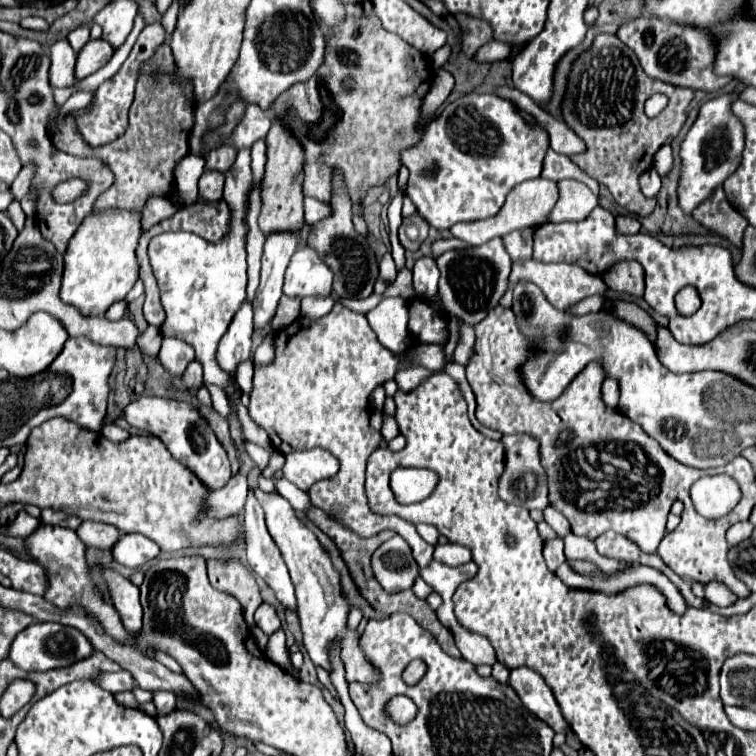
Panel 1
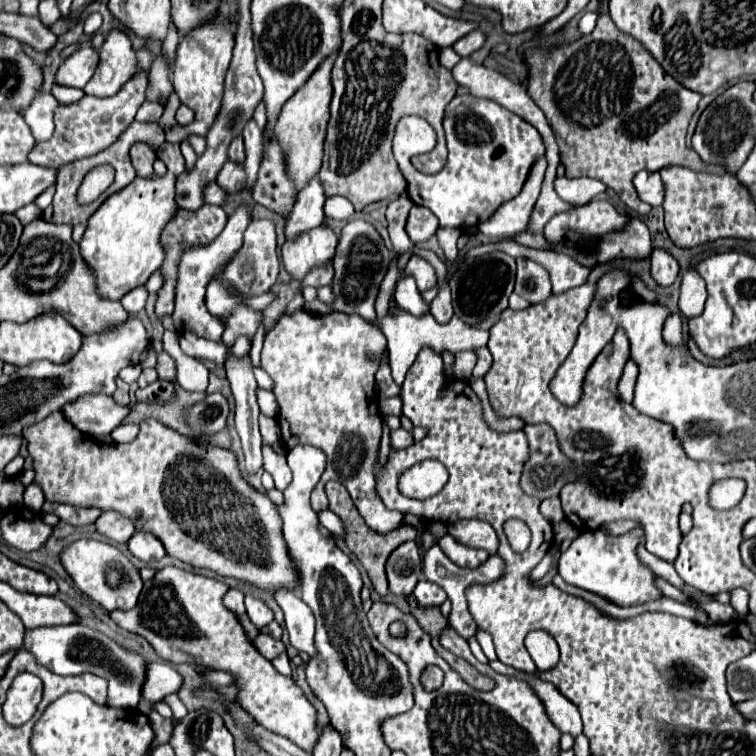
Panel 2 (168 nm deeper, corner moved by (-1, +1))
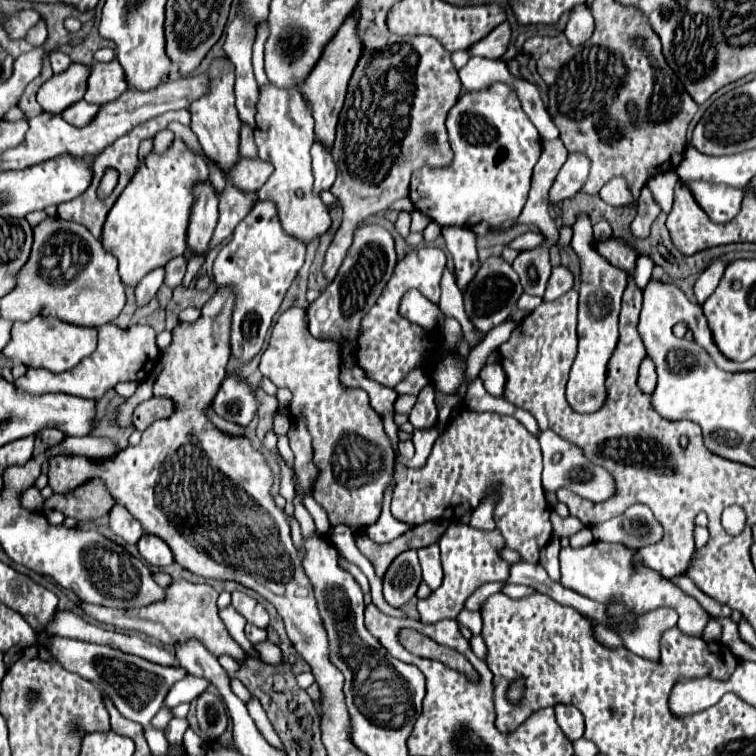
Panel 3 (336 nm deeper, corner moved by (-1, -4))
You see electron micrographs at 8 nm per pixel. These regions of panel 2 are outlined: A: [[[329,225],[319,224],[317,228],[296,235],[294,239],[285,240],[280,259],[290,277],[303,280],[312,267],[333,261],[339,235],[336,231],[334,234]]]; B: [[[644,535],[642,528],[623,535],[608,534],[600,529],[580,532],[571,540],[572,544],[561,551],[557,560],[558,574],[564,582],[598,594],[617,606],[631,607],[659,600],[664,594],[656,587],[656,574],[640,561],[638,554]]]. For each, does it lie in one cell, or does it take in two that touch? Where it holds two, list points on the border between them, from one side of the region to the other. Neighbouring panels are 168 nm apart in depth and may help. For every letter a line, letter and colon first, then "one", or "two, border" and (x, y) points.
A: one
B: one

